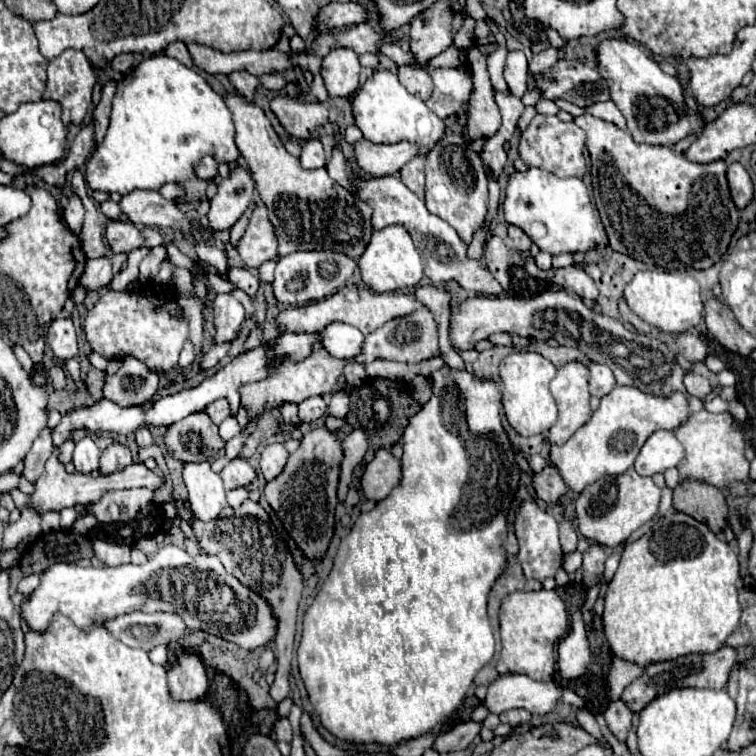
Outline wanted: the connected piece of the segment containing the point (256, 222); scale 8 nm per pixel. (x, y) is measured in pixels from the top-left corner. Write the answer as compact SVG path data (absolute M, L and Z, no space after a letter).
M264 202L256 206L236 250L248 268L260 268L260 264L268 260L278 260L276 234L272 222L268 220L268 208L264 208Z

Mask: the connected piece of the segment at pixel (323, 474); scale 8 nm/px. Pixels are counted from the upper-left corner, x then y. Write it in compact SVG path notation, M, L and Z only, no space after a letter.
M324 424L316 426L302 436L300 448L294 454L290 454L286 468L264 488L266 500L276 510L284 528L294 538L298 548L308 558L324 556L328 542L332 538L334 506L338 502L336 488L340 480L342 458L342 440L338 438L338 434L328 430Z

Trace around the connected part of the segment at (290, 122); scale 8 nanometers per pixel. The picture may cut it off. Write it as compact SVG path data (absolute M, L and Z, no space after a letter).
M278 94L270 102L272 112L292 138L308 140L318 126L328 122L328 108L322 102L298 102L296 98Z

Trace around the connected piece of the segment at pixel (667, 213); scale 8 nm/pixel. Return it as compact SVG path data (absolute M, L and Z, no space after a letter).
M590 114L574 118L574 122L586 132L586 148L592 158L592 188L596 208L600 212L602 224L606 228L610 248L614 252L632 256L634 260L644 262L646 266L660 266L666 270L686 270L686 268L710 268L726 252L740 212L732 202L728 178L726 178L726 160L716 160L710 164L696 164L684 156L674 154L664 146L636 144L626 130L594 118Z

